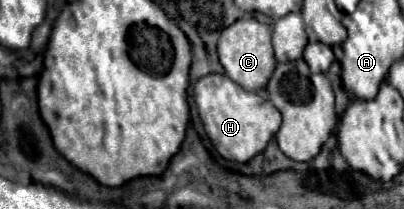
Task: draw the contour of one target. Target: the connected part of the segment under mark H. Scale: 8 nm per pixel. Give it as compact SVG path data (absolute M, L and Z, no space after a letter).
M207 74L199 78L195 84L195 104L207 136L217 152L227 160L249 162L267 148L269 140L281 126L281 114L269 100L263 100L255 92L243 90L225 74Z

